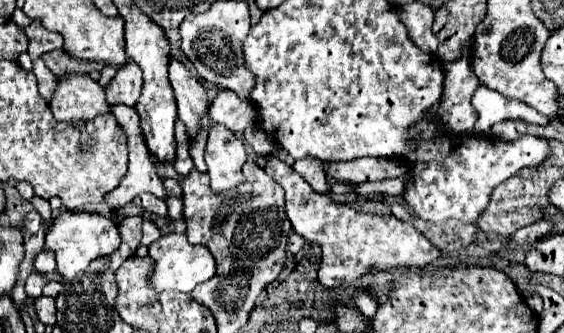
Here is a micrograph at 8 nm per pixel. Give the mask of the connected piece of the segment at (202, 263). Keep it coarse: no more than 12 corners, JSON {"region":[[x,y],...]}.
{"region":[[185,233],[149,245],[157,291],[191,293],[215,275],[205,245]]}

